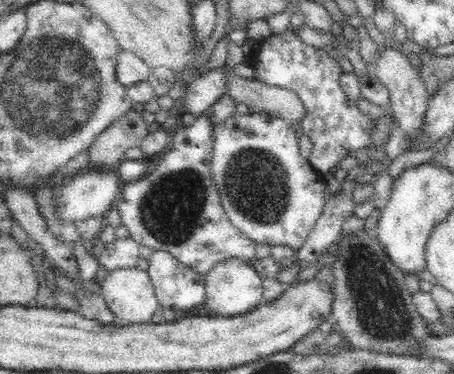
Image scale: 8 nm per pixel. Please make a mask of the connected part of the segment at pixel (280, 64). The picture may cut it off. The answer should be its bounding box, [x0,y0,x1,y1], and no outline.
[251,28,375,177]

